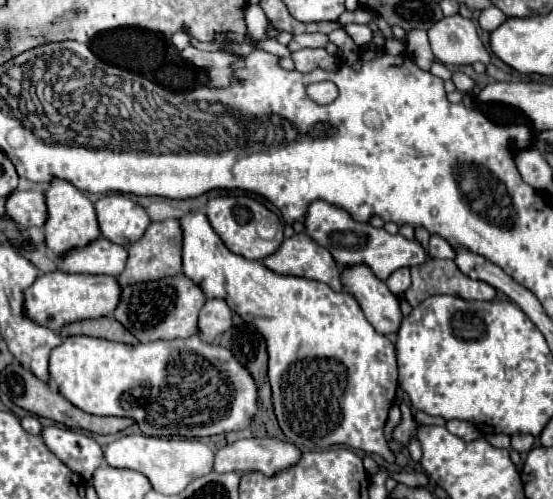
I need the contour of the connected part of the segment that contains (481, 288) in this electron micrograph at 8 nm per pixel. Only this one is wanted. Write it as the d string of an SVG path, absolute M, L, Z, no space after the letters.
M429 259L423 265L411 267L411 277L413 283L405 291L411 307L433 295L455 295L467 301L493 301L497 295L491 285L469 279L449 259Z

